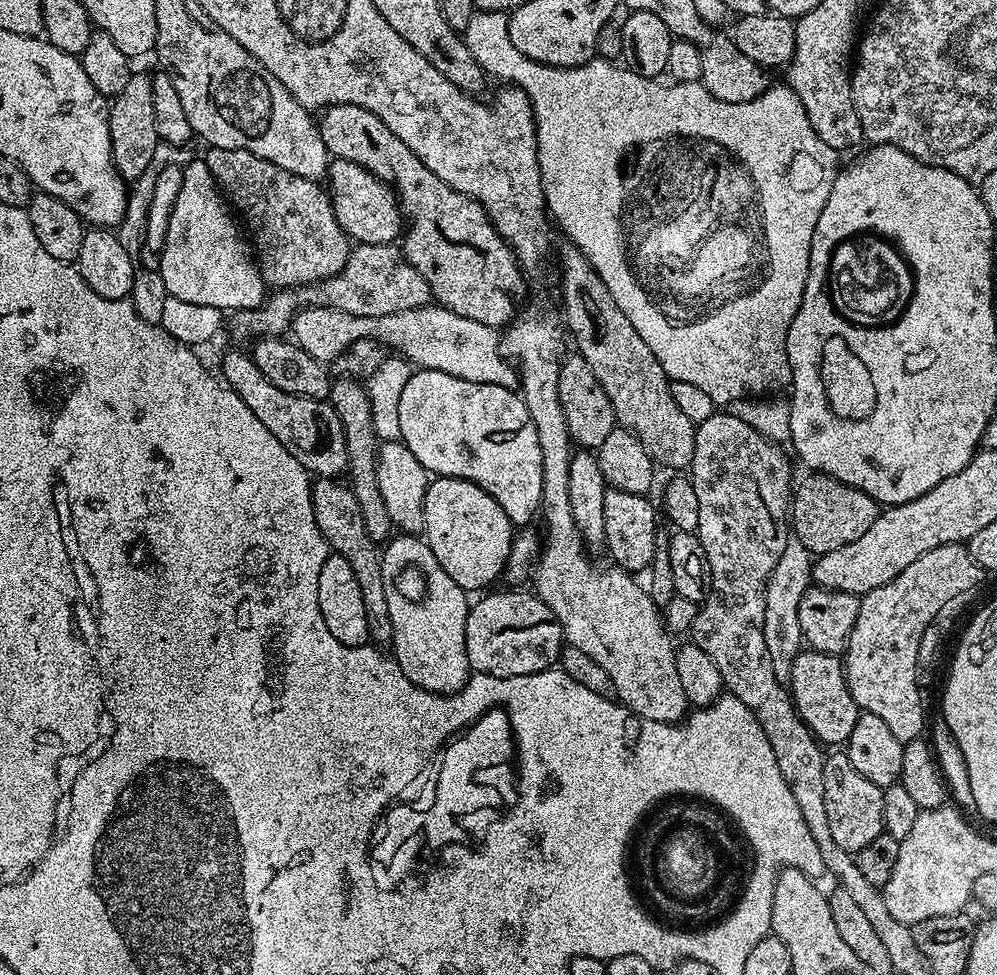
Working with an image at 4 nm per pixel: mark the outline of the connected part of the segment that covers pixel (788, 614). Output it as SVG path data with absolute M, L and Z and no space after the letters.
M792 538L784 545L778 562L771 565L766 577L764 633L766 634L766 646L770 650L770 658L774 662L774 674L782 682L791 677L794 658L802 650L804 635L802 626L798 626L798 602L802 602L802 598L812 584L813 563L812 553L806 550L806 546L800 540Z

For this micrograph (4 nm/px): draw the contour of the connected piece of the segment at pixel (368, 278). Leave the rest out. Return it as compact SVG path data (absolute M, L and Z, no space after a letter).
M395 243L390 244L356 244L348 253L348 261L342 265L340 272L333 276L327 276L324 280L318 280L298 288L282 288L273 291L267 297L266 303L258 308L247 308L245 312L236 312L232 320L232 336L236 340L255 341L261 336L280 336L291 325L292 317L301 308L315 306L317 308L333 308L342 310L346 314L358 314L359 316L381 316L382 314L398 314L402 310L414 310L415 308L429 307L432 300L430 286L426 286L426 278L410 266L410 262L404 259L404 253Z

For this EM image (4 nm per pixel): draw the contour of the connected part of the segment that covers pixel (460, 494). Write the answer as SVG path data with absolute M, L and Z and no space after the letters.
M442 476L433 479L426 490L423 535L430 550L434 550L434 558L438 558L438 566L442 566L465 593L473 594L487 589L492 586L487 584L505 575L514 526L510 518L506 518L506 510L502 510L486 490L469 480Z

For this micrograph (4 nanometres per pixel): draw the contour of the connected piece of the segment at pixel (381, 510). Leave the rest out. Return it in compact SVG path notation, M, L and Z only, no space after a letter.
M337 379L332 385L330 402L344 427L344 441L348 454L346 476L350 481L354 498L358 498L362 506L362 522L366 522L366 534L370 534L370 538L378 546L383 545L393 535L394 525L389 512L386 511L386 502L382 502L382 490L378 490L376 455L380 452L381 441L374 430L368 389L359 379Z

